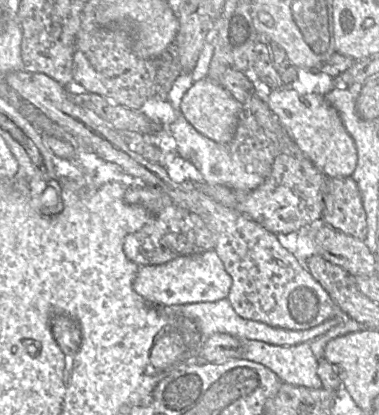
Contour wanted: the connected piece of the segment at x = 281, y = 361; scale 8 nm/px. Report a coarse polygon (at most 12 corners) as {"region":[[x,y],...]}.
{"region":[[241,341],[241,358],[283,383],[322,387],[308,342],[278,346]]}

